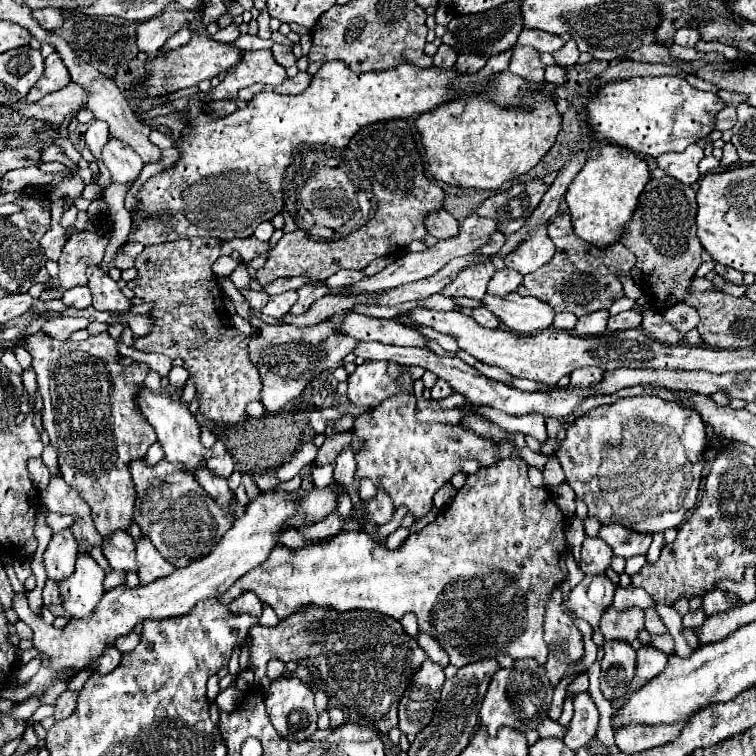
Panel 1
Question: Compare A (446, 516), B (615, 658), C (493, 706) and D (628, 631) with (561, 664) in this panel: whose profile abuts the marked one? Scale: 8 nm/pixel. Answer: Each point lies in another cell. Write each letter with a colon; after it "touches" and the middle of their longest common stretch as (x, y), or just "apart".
A: touches (542, 623)
B: apart
C: touches (547, 676)
D: apart

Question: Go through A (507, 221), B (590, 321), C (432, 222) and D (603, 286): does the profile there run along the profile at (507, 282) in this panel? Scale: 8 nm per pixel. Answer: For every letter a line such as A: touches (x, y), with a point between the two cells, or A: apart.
A: apart
B: apart
C: apart
D: touches (519, 284)

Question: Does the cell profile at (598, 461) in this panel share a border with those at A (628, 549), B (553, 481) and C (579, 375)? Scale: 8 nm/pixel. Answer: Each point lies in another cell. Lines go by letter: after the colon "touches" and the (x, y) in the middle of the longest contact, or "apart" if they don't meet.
A: touches (633, 529)
B: touches (561, 466)
C: apart

